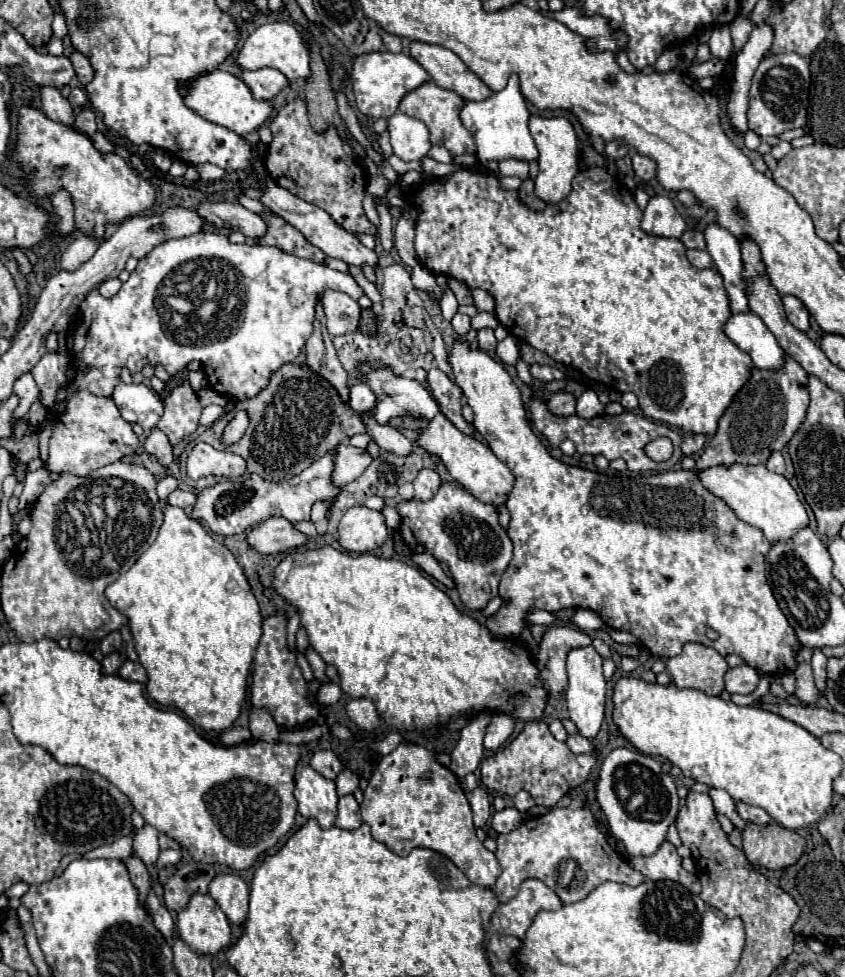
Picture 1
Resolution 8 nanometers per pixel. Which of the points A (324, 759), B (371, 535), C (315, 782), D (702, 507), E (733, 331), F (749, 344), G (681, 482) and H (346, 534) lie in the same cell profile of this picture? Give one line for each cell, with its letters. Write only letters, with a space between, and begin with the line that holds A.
A
B H
C
D G
E F

